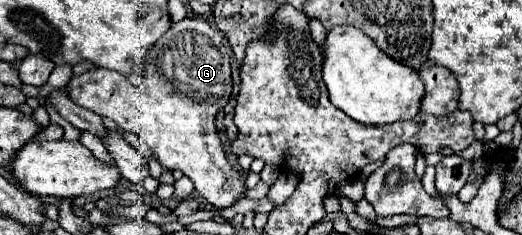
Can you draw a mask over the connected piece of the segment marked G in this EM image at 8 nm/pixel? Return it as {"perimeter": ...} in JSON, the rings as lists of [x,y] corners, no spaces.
{"perimeter":[[[185,18],[173,24],[153,44],[147,54],[147,60],[139,64],[139,70],[135,74],[93,68],[69,80],[69,96],[75,100],[75,104],[113,120],[123,132],[137,134],[157,154],[161,166],[169,170],[181,170],[185,176],[189,176],[199,196],[211,202],[215,208],[233,206],[247,190],[239,178],[239,172],[225,158],[225,150],[219,142],[217,128],[213,124],[217,112],[229,102],[231,92],[231,46],[225,40],[223,32],[203,18]]]}

